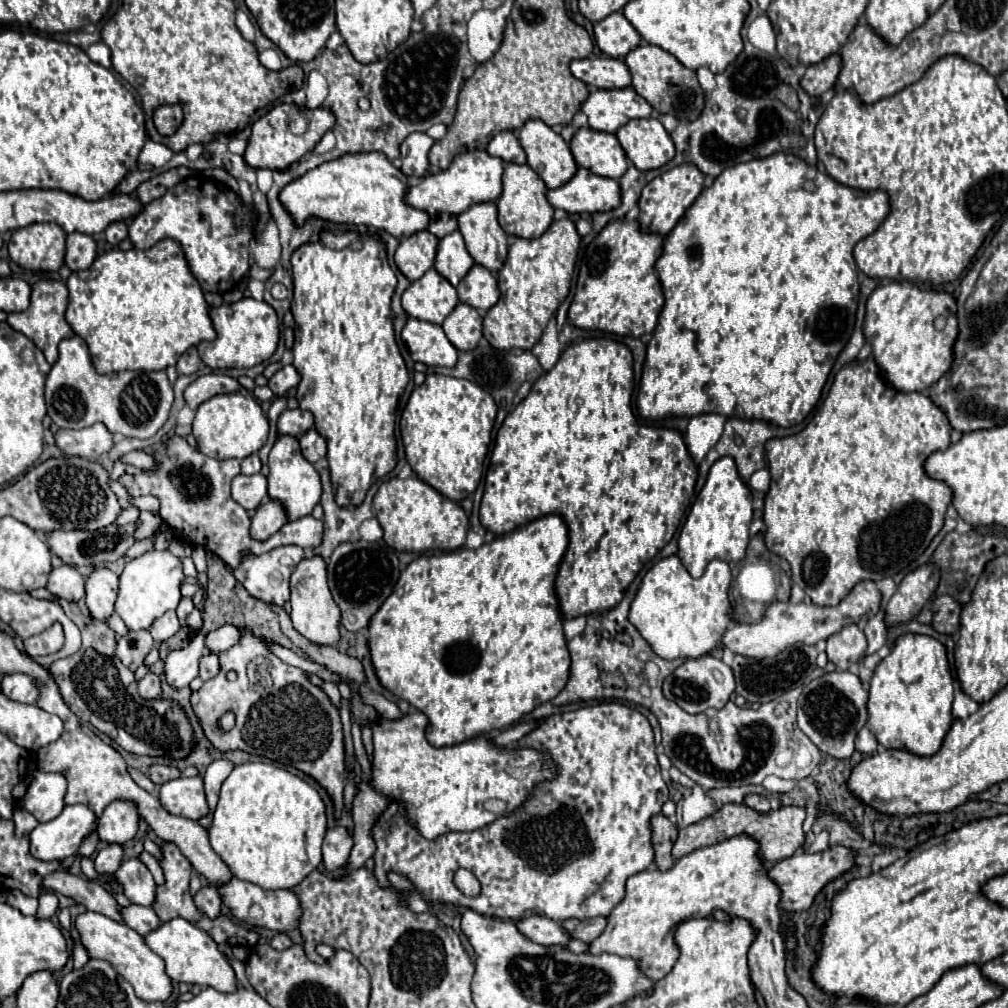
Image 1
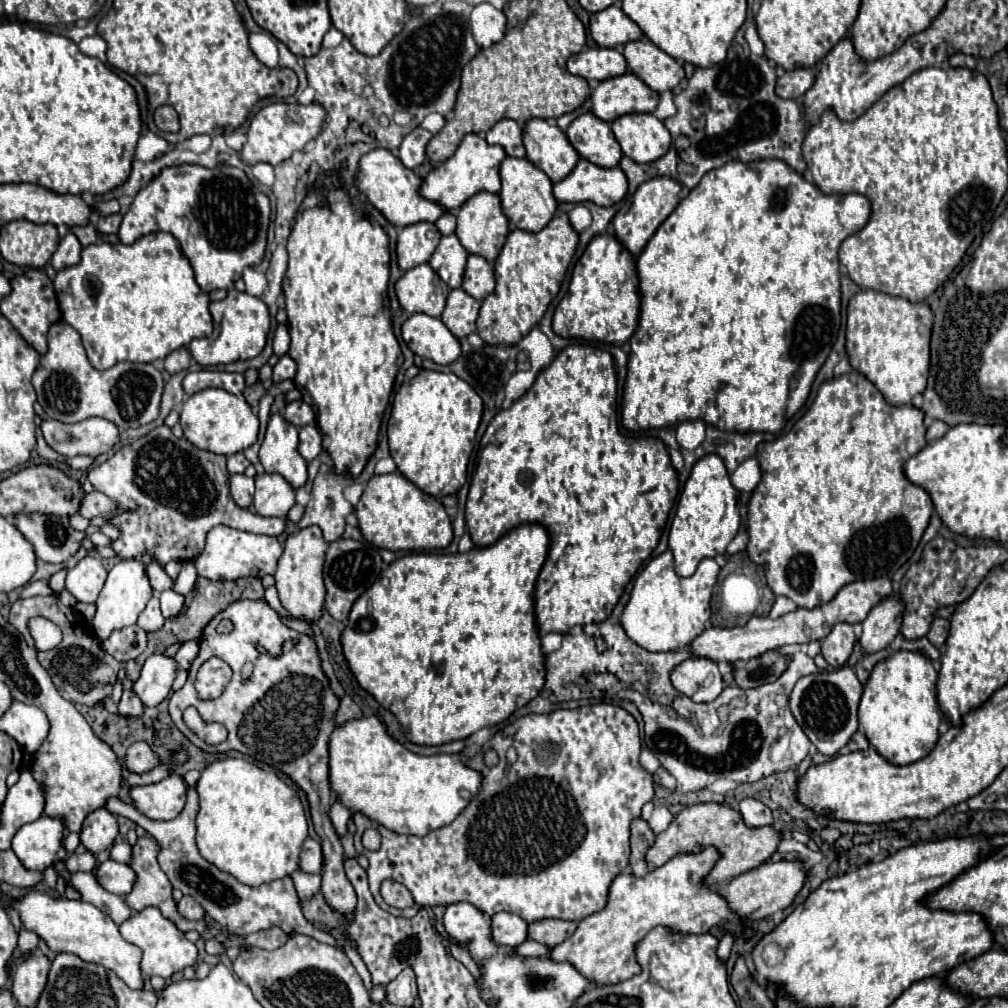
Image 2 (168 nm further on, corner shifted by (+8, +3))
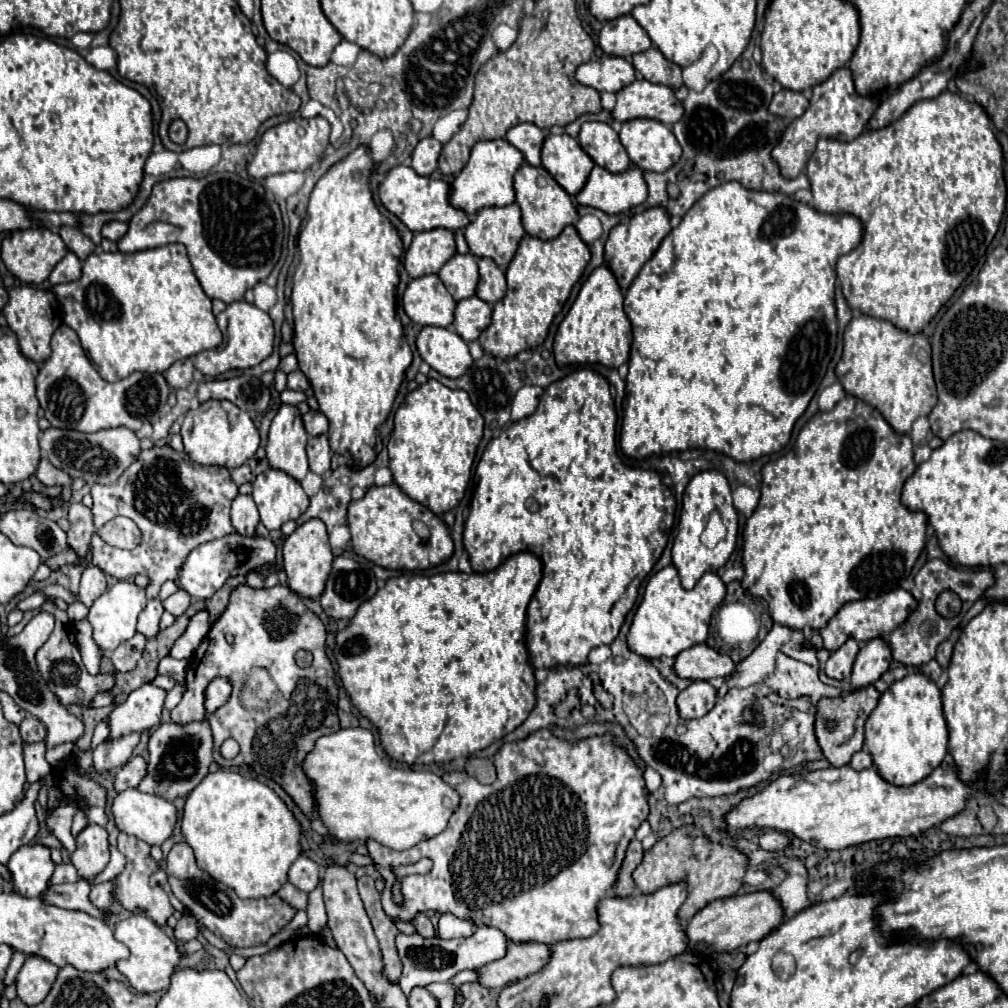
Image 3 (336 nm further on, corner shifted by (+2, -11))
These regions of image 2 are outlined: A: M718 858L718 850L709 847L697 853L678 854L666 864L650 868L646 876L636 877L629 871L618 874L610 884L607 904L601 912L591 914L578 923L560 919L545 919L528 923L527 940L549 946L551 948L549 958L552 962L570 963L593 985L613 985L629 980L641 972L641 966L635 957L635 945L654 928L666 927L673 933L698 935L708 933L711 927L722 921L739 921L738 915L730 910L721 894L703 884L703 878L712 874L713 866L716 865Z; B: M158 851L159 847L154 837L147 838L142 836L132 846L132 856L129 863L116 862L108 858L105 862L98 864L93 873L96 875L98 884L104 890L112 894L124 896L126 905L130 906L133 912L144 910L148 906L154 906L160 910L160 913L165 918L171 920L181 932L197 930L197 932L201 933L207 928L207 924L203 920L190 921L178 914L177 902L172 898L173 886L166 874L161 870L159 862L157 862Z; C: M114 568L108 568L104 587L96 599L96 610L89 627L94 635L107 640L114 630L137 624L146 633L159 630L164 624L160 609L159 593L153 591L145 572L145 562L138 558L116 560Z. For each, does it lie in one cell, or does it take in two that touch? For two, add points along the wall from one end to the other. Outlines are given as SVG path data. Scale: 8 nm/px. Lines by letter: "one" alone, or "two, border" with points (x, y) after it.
A: two, border (577, 923), (575, 930), (564, 941), (557, 943), (551, 949)
B: two, border (128, 863), (127, 865), (135, 874), (135, 879), (125, 897)
C: two, border (153, 591), (137, 615), (137, 623)

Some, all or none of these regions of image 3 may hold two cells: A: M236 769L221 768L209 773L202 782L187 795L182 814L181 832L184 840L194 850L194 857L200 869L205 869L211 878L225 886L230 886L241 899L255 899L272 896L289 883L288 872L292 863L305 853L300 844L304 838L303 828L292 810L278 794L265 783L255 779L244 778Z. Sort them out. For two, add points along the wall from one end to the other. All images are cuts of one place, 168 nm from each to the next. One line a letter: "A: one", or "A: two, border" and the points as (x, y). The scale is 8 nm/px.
A: one

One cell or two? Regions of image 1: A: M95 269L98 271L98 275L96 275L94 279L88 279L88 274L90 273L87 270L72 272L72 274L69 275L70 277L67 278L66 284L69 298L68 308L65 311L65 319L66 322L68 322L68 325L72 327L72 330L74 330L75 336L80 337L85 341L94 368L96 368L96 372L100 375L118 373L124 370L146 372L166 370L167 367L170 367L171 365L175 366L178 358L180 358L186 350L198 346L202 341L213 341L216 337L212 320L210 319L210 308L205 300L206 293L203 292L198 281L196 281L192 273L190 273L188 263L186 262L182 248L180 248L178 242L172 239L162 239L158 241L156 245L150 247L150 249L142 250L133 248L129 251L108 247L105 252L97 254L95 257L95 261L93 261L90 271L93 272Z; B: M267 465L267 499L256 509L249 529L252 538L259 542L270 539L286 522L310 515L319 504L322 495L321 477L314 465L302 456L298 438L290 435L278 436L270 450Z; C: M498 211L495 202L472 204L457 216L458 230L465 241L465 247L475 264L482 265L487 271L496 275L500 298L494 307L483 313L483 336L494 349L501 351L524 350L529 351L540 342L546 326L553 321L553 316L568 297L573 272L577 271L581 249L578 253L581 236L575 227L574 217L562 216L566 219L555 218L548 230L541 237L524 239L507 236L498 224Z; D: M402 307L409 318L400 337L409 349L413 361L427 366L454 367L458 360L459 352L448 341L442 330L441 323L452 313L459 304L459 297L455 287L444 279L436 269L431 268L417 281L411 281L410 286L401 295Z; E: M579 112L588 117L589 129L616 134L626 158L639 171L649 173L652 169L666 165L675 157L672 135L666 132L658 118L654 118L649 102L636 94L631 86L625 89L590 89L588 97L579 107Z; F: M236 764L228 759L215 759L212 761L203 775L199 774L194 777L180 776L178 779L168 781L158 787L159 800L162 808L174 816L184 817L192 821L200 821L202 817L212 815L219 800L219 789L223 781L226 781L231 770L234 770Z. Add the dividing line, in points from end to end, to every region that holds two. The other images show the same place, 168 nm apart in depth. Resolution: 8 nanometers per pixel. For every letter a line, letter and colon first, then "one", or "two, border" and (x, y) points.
A: one
B: two, border (267, 498), (274, 499), (282, 507), (287, 521)
C: two, border (510, 240), (507, 244), (506, 256), (496, 274)
D: two, border (409, 318), (420, 318), (440, 325)
E: two, border (652, 116), (630, 119), (614, 133)
F: two, border (202, 775), (205, 797), (211, 811)

